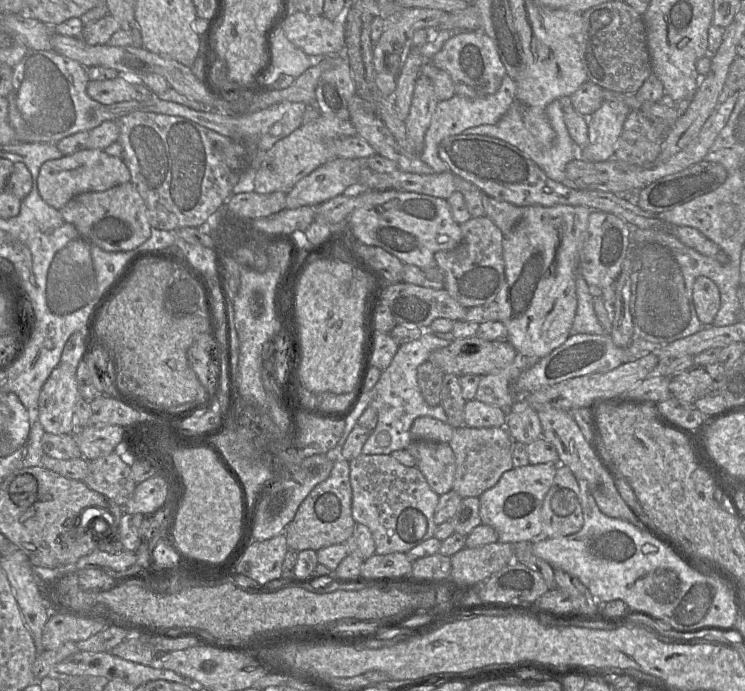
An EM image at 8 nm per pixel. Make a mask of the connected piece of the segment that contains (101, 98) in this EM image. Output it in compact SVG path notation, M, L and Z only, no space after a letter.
M117 76L114 79L89 81L87 94L103 105L134 100L134 85Z

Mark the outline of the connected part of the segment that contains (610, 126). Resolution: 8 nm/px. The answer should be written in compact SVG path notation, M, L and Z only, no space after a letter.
M604 100L601 106L587 117L588 145L579 151L579 156L589 162L612 159L629 111L629 108L619 101Z

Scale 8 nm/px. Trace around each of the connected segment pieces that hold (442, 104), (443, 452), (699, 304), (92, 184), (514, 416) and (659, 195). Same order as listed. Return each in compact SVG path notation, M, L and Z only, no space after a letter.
M507 74L496 93L480 97L466 98L455 95L451 99L439 101L431 118L431 123L425 134L424 148L419 158L428 164L434 173L448 171L447 164L439 157L438 146L440 142L450 136L462 134L464 130L480 125L493 125L509 110L516 97L516 82Z
M415 440L407 451L414 457L416 467L435 493L442 495L452 489L456 458L449 443Z
M697 277L693 284L693 302L702 325L711 326L721 304L717 285L708 277Z
M84 149L71 155L44 162L39 170L37 188L40 197L54 209L60 210L75 196L86 192L103 192L131 181L124 161L100 149Z
M515 401L506 411L506 425L515 442L525 445L542 437L542 426L537 412L527 402Z
M703 159L680 172L666 175L637 191L636 204L646 212L660 214L716 189L726 178L727 171L720 163Z

